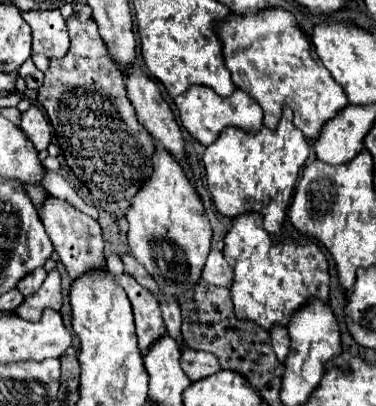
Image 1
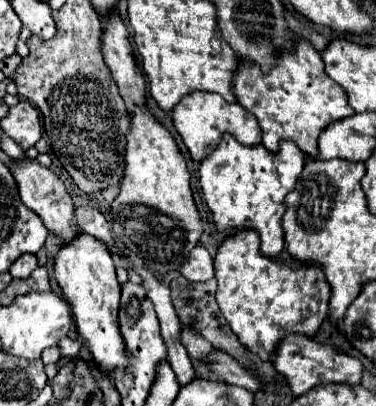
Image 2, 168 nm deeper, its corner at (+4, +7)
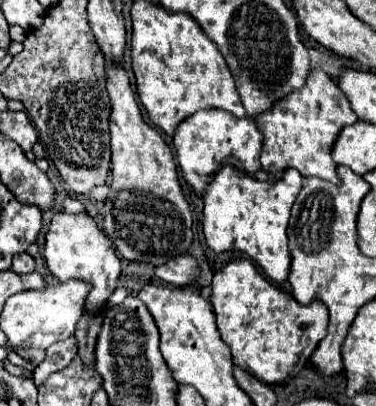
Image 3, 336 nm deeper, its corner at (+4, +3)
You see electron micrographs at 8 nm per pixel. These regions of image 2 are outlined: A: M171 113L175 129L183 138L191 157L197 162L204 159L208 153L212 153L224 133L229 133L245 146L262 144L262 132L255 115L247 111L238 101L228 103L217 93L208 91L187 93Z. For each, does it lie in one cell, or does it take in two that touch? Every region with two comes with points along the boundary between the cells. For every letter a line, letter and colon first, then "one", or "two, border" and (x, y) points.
A: one

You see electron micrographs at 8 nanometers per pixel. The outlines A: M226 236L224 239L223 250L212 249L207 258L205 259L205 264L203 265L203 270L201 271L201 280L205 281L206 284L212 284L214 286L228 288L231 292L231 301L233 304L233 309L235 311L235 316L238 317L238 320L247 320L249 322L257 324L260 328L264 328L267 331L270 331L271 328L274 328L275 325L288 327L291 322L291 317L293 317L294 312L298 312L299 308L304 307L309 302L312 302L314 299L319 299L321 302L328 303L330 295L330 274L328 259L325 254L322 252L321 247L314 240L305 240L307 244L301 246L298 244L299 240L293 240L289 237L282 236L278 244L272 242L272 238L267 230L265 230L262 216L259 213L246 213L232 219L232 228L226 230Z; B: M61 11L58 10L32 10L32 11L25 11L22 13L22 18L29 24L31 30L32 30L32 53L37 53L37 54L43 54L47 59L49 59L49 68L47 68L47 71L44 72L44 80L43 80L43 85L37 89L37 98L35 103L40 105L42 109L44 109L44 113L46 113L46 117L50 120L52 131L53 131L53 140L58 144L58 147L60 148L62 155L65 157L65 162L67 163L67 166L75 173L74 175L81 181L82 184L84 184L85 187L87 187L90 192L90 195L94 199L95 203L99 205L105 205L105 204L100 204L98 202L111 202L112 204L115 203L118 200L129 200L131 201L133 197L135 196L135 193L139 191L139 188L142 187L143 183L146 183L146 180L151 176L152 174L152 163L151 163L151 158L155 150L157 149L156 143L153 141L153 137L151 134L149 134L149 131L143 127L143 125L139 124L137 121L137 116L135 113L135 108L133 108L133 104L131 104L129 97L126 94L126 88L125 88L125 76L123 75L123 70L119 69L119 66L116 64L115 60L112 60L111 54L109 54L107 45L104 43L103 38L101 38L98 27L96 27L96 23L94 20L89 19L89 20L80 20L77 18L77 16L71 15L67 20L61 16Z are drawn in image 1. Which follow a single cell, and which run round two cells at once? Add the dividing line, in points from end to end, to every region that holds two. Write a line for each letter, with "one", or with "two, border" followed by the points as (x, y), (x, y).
A: two, border (222, 251), (222, 256), (231, 269), (232, 281), (229, 288)
B: two, border (66, 20), (65, 24), (69, 37), (68, 50), (61, 57), (51, 57), (49, 59)

